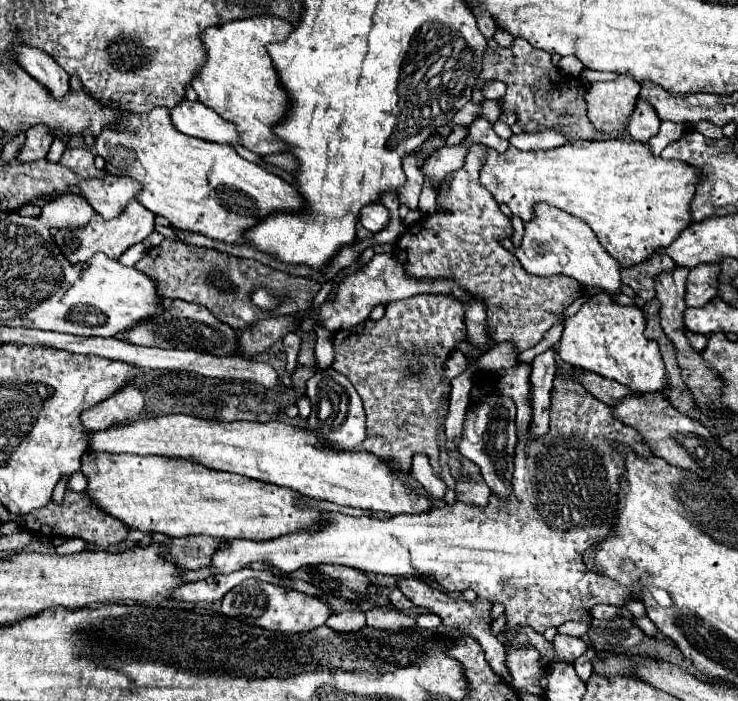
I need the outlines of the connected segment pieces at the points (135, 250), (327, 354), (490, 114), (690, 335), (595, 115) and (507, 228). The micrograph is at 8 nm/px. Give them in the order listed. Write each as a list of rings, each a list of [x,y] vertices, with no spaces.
[[[134,244],[132,248],[128,248],[128,250],[120,256],[120,262],[122,262],[124,266],[134,266],[134,264],[142,258],[142,254],[146,254],[146,246],[144,246],[144,244]]]
[[[318,326],[316,334],[318,334],[318,342],[316,342],[316,368],[318,370],[328,370],[332,366],[332,360],[334,360],[332,334],[324,326]]]
[[[486,100],[484,106],[482,106],[482,112],[480,112],[480,116],[490,120],[490,122],[496,122],[500,118],[500,114],[502,114],[500,100]]]
[[[684,330],[684,334],[686,334],[686,338],[690,340],[690,344],[692,344],[692,348],[696,350],[696,352],[702,352],[704,348],[706,348],[706,336],[704,334],[694,334],[694,332],[690,332],[690,330]]]
[[[622,74],[612,82],[592,82],[586,90],[588,118],[596,130],[610,138],[618,138],[626,130],[626,120],[636,106],[640,84]]]
[[[474,144],[466,156],[462,170],[454,172],[438,204],[448,214],[424,216],[414,222],[394,246],[394,258],[402,264],[410,278],[452,278],[474,300],[484,302],[488,336],[494,344],[510,342],[518,352],[536,346],[544,334],[564,320],[564,310],[584,294],[584,286],[570,276],[558,274],[540,278],[528,274],[514,252],[504,246],[504,240],[512,236],[512,224],[494,202],[492,194],[478,184],[478,172],[486,146]]]

